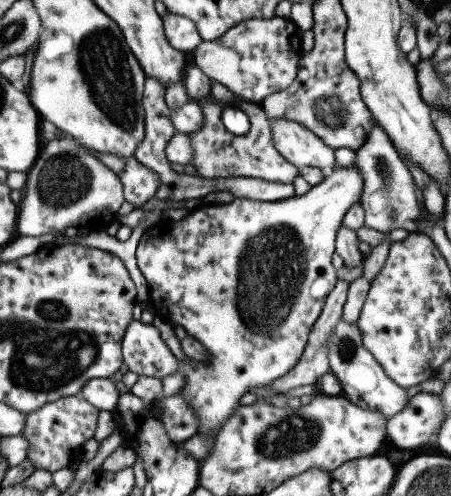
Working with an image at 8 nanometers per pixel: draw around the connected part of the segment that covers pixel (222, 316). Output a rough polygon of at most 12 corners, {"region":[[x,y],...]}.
{"region":[[355,165],[142,232],[196,434],[300,359]]}

